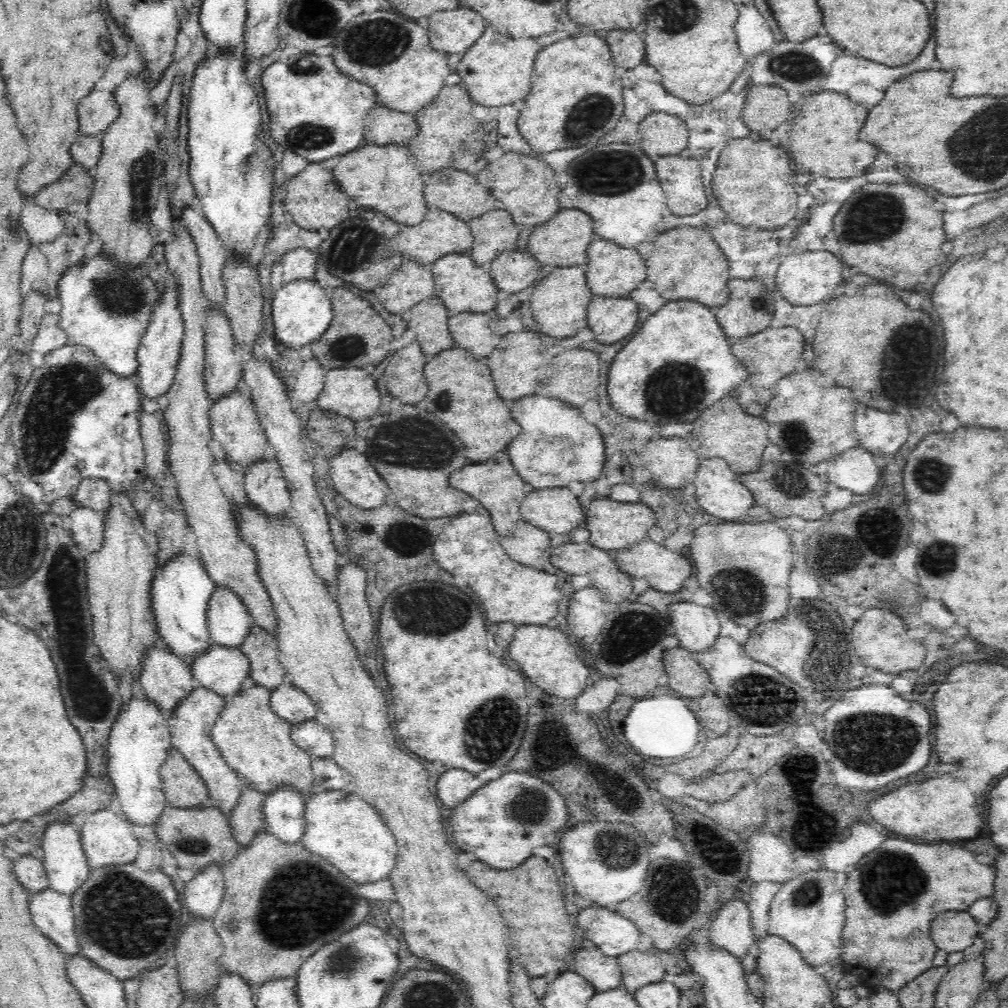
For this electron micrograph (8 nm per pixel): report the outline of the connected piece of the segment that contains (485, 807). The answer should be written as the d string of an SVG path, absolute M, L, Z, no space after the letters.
M525 773L504 774L474 793L452 813L452 838L458 851L472 852L480 862L486 862L494 870L520 866L532 856L536 846L546 844L549 836L557 834L568 818L568 809L558 792L546 782Z

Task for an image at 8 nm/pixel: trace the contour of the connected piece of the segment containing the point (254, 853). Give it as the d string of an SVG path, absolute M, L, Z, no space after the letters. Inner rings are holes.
M267 830L259 833L259 836L252 840L246 847L241 847L236 858L228 866L224 866L223 881L225 882L225 896L221 907L219 908L213 922L215 933L218 935L219 940L222 941L223 952L220 958L219 964L225 974L235 974L242 978L243 982L249 986L254 992L255 989L260 988L266 982L274 982L274 980L290 980L290 978L296 978L297 972L303 962L314 954L315 950L320 950L322 946L334 942L338 936L342 936L344 932L351 931L352 928L362 923L362 920L370 914L370 906L368 902L362 898L359 894L359 887L356 882L352 882L350 878L342 876L338 872L338 868L330 866L324 858L316 854L309 853L305 846L298 842L298 844L284 844L270 835Z

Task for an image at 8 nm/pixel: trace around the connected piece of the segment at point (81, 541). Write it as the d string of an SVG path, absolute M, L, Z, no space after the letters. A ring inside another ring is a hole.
M78 506L70 514L72 525L70 535L86 554L102 550L104 542L104 520L89 508Z

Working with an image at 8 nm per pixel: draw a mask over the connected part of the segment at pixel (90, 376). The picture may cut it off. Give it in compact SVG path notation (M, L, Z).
M68 344L67 346L62 346L57 350L47 353L43 359L43 363L31 373L30 380L28 380L28 384L22 390L20 400L15 401L13 409L15 413L12 416L12 424L8 429L8 433L9 438L11 438L11 448L13 448L13 453L15 454L15 464L17 464L19 472L23 476L35 483L39 483L43 488L43 501L46 504L54 504L60 498L73 499L74 494L78 492L80 482L84 478L103 478L109 482L115 494L127 494L136 490L136 486L140 486L146 480L146 476L148 477L144 437L142 437L142 429L140 429L141 411L143 410L140 389L138 389L138 385L132 379L128 380L128 377L116 374L102 365L86 346Z

